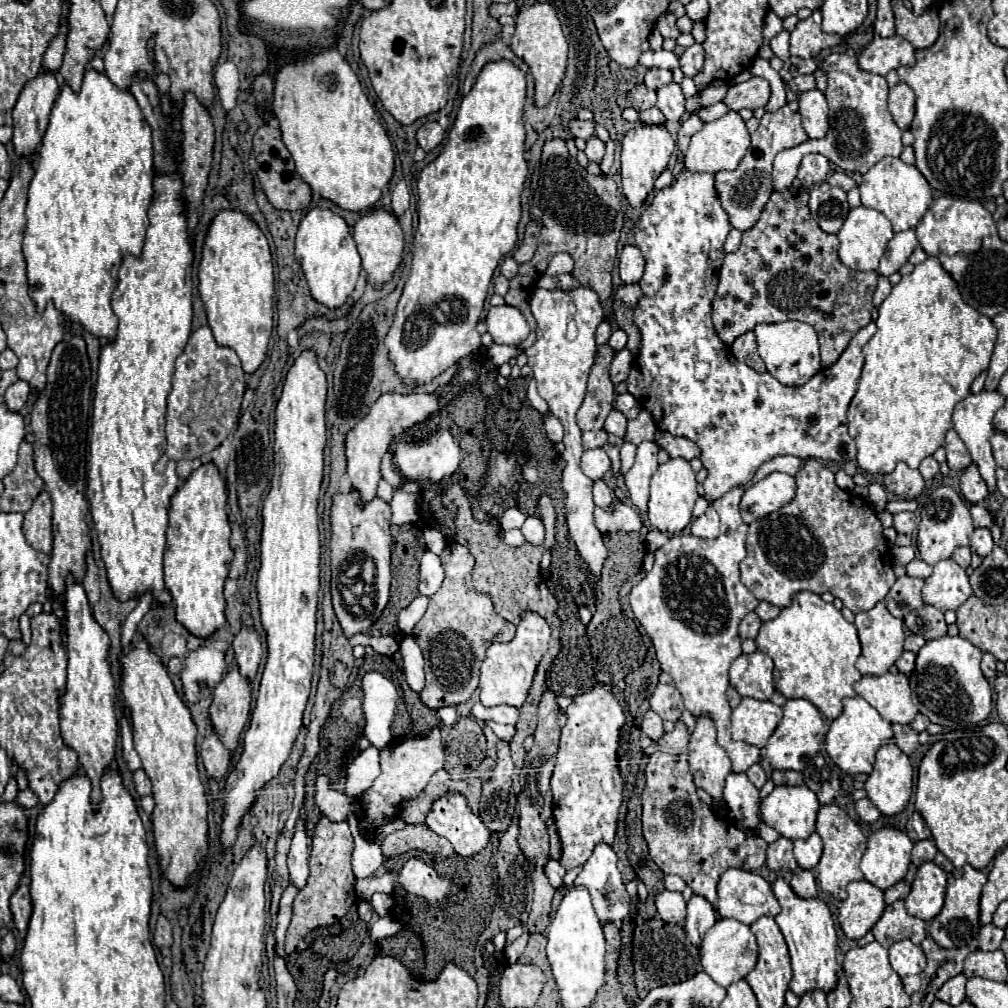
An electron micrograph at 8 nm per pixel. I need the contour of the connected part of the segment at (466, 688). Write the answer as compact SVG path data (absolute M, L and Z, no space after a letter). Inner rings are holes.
M448 544L440 554L446 578L436 594L430 596L426 614L418 620L412 630L414 642L424 652L424 672L426 684L420 692L420 700L430 710L440 710L444 706L458 706L466 702L478 688L478 672L484 660L486 648L492 642L510 642L514 638L516 626L504 622L492 606L486 594L472 590L472 568L474 556L462 544Z

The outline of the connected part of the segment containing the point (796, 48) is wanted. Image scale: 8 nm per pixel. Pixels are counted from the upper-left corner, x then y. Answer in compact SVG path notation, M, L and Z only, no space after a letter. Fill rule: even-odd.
M818 10L812 12L810 18L800 20L790 34L790 54L798 58L816 58L820 50L834 48L842 44L842 36L826 34L822 30L822 16Z

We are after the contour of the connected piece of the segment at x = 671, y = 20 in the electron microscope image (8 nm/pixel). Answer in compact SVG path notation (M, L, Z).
M666 12L666 14L662 14L662 16L658 18L656 28L660 30L660 34L662 34L664 38L676 40L676 38L680 36L680 32L678 32L678 28L676 28L676 18L674 18L670 12Z

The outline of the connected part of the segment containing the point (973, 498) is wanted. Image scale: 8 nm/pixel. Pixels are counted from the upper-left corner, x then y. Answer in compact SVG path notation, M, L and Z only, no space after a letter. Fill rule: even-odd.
M972 464L966 468L966 472L962 474L960 478L960 490L966 498L966 502L970 504L976 504L976 502L982 502L986 496L988 496L988 488L986 488L986 482L982 480L978 468Z

